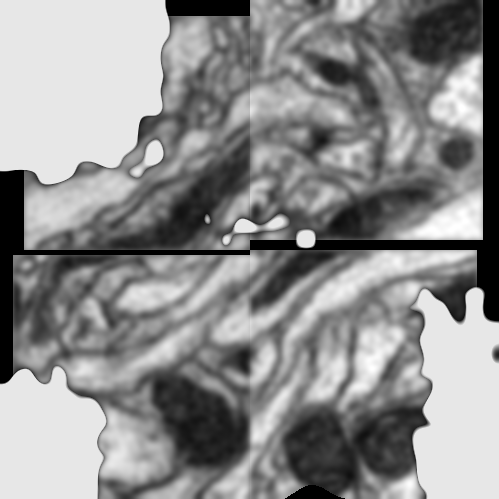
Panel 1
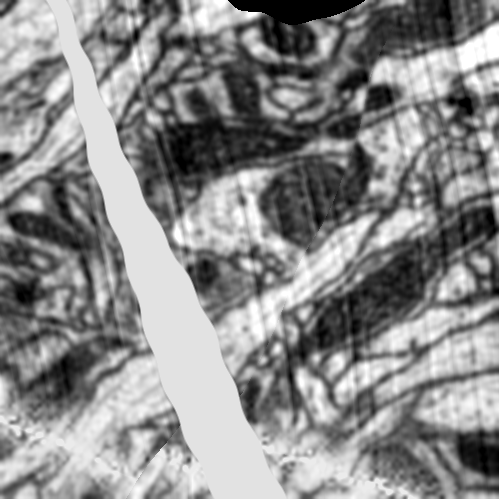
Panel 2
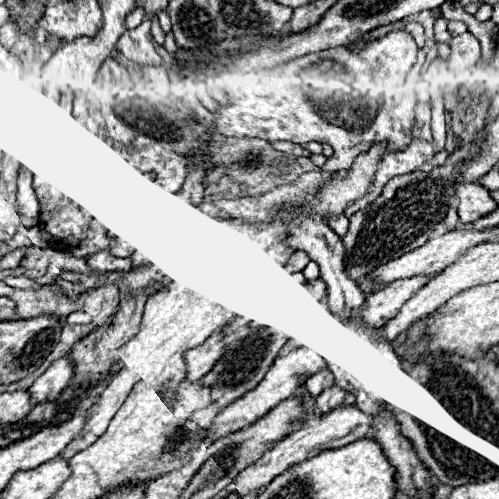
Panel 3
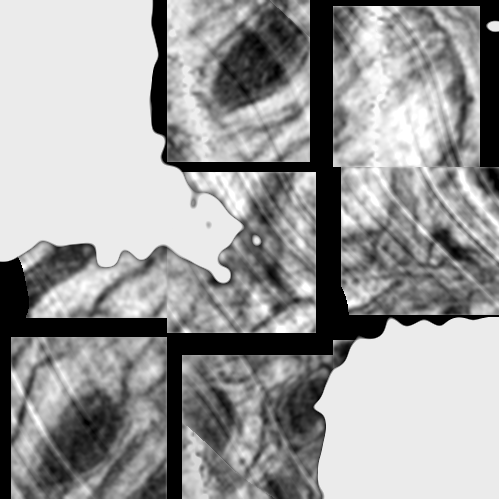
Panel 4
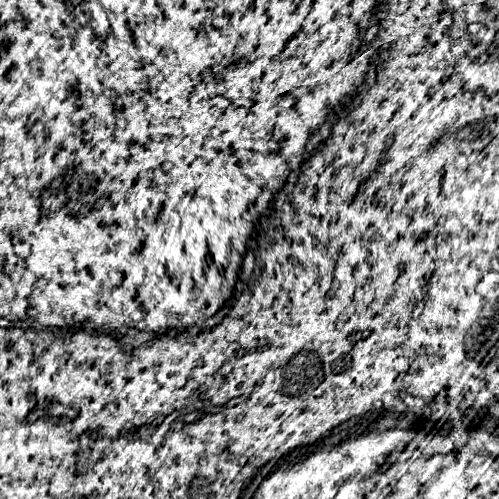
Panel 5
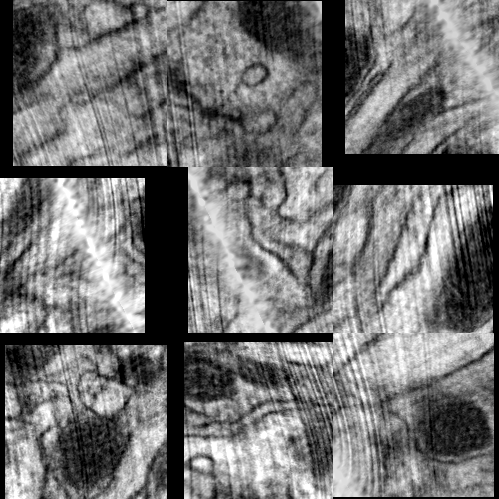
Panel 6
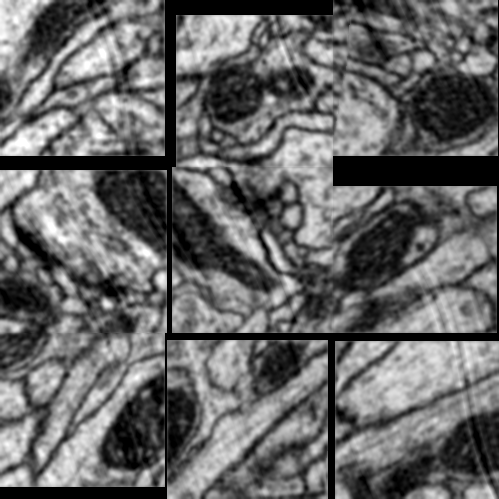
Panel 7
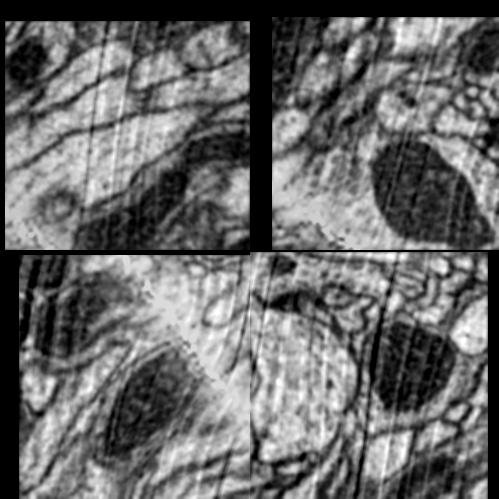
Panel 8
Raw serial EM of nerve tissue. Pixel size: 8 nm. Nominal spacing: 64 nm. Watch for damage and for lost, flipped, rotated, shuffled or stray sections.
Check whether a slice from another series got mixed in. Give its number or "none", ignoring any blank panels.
5

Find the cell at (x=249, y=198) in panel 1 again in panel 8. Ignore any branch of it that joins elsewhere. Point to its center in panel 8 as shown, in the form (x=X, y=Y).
(x=428, y=437)

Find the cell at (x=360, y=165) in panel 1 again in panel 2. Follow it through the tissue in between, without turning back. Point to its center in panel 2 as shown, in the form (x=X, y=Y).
(x=55, y=308)

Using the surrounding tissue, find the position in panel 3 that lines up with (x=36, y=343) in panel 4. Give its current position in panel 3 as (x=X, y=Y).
(x=118, y=331)

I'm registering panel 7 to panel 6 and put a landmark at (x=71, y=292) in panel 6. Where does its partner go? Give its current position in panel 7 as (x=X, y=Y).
(x=122, y=104)

